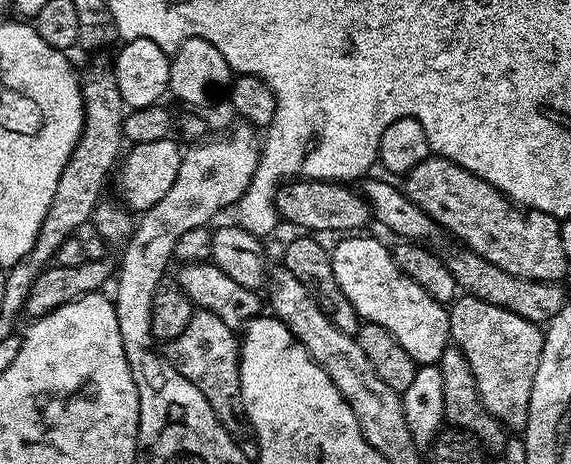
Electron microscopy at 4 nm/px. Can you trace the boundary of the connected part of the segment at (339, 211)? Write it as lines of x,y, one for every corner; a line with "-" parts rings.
303,179
279,186
274,194
274,208
279,216
286,219
294,227
302,227
306,233
322,233
318,231
342,231
338,233
358,233
362,226
372,219
368,201
362,196
361,190
352,188
342,181
325,179

